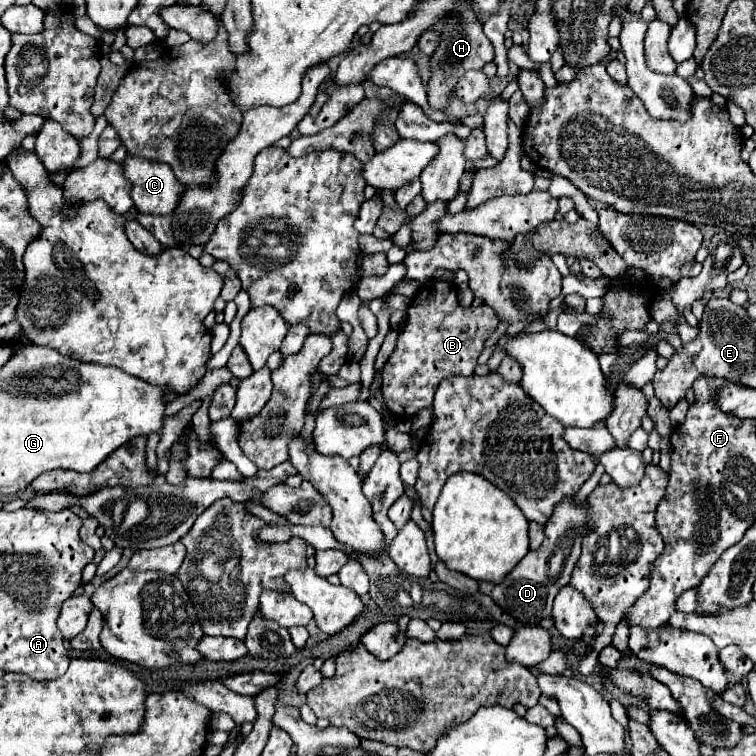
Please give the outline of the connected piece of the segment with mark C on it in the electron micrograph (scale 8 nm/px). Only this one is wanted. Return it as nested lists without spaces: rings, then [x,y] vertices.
[[[127,156],[123,160],[123,168],[125,176],[133,184],[133,202],[141,214],[171,216],[175,212],[185,192],[185,184],[177,182],[167,164]]]

